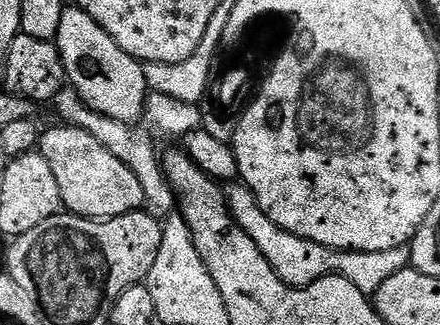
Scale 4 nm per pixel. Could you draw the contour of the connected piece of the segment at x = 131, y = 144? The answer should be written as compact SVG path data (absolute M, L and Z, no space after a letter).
M69 85L63 87L60 94L57 95L54 106L56 106L59 115L63 118L61 120L65 124L84 128L86 132L92 133L96 137L96 141L104 145L114 157L118 157L136 173L141 188L144 189L143 208L150 216L165 219L164 217L168 216L173 210L175 212L177 199L162 168L160 151L157 151L153 137L142 128L142 125L118 122L114 118L104 117L103 114L96 113L83 102L73 87Z

